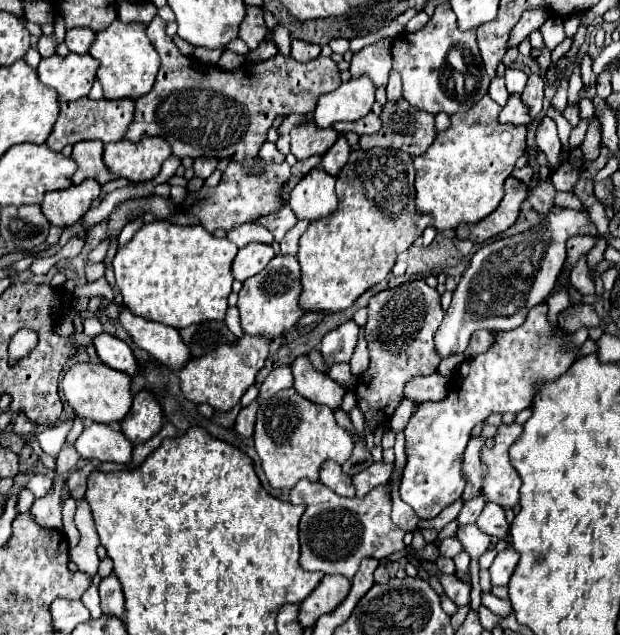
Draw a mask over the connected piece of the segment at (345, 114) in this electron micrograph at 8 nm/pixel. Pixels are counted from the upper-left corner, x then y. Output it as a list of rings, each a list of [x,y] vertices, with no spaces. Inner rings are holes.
[[[350,78],[334,92],[318,98],[314,122],[320,128],[330,128],[340,120],[360,120],[374,104],[374,90],[376,88],[368,82],[368,78]]]

